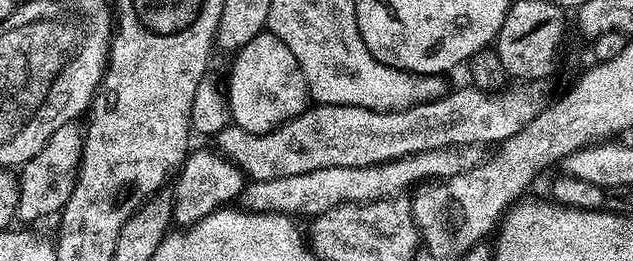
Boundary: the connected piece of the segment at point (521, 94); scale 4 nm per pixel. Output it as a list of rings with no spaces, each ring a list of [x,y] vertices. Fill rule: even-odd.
[[[551,79],[526,80],[504,86],[499,90],[484,91],[475,86],[445,91],[444,95],[425,104],[419,104],[397,112],[375,112],[358,106],[338,106],[337,104],[316,104],[305,108],[300,116],[288,120],[270,132],[254,134],[235,126],[223,128],[214,138],[215,145],[226,155],[248,180],[269,180],[286,178],[290,174],[310,174],[310,170],[323,168],[362,168],[371,164],[384,164],[391,160],[414,157],[420,152],[436,149],[453,149],[454,144],[499,145],[509,140],[518,130],[522,130],[542,110],[546,110],[554,99]]]

